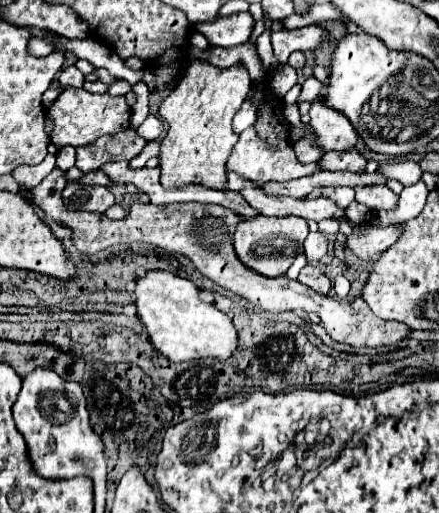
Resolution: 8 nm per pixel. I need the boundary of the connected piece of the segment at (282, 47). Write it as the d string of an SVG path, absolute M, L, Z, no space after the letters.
M309 25L309 27L301 27L295 31L273 31L271 33L271 45L275 51L275 57L279 59L279 63L287 63L289 55L293 51L311 51L317 49L321 39L327 35L325 29L317 27L317 25Z

